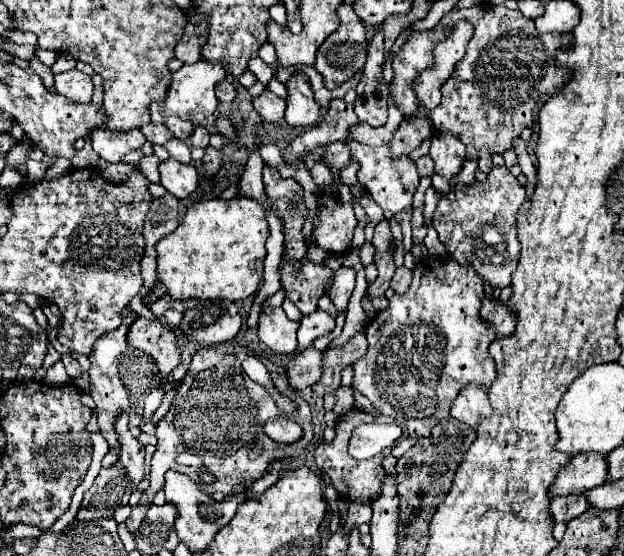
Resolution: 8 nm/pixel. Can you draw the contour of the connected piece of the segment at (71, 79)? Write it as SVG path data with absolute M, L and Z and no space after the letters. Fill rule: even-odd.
M77 69L55 75L53 87L59 95L65 95L67 99L71 99L75 103L91 103L93 81L91 81L89 75L77 71Z

